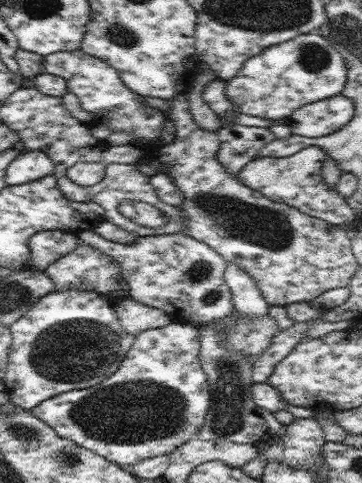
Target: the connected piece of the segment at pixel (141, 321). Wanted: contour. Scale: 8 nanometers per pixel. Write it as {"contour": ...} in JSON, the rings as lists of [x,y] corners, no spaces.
{"contour":[[[130,297],[121,302],[113,303],[111,300],[110,302],[117,313],[121,327],[127,334],[137,336],[141,332],[172,324],[170,314],[163,309],[137,302]]]}

